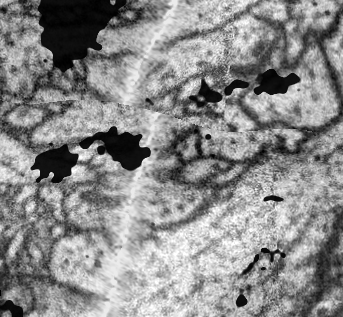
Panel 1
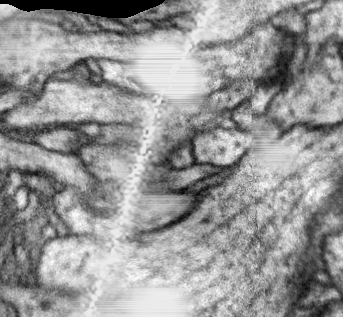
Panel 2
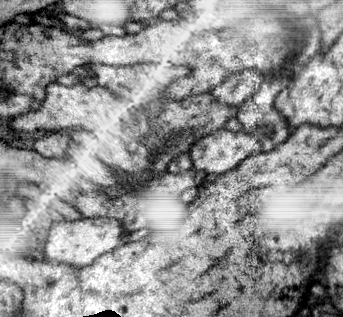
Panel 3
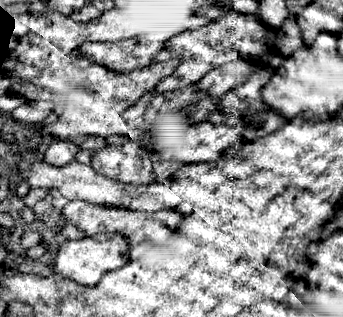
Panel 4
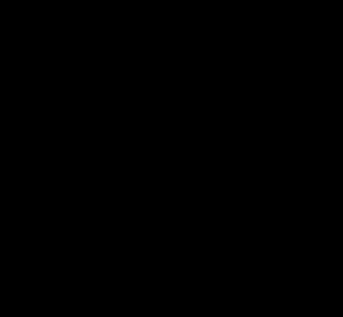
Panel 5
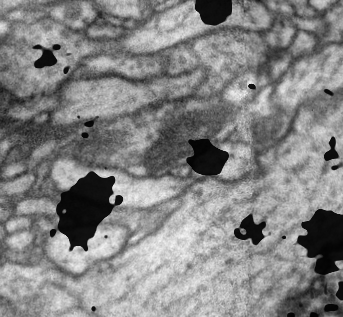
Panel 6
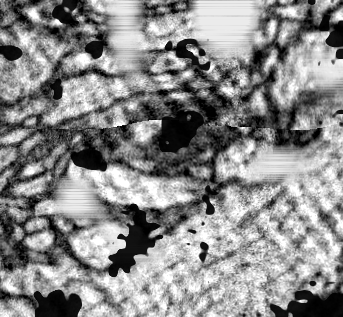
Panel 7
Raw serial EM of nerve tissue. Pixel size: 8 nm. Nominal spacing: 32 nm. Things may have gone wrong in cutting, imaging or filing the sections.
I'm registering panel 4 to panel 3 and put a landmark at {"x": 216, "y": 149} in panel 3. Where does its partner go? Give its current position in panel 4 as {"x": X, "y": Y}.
{"x": 195, "y": 140}

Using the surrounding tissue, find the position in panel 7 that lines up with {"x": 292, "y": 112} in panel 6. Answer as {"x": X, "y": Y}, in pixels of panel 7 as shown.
{"x": 287, "y": 117}

